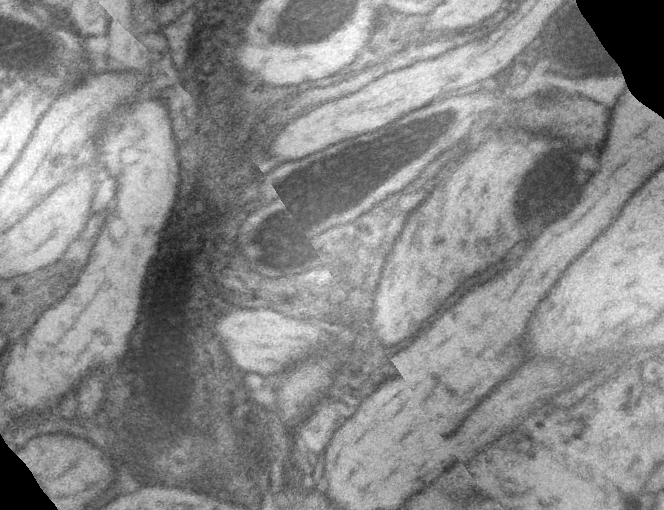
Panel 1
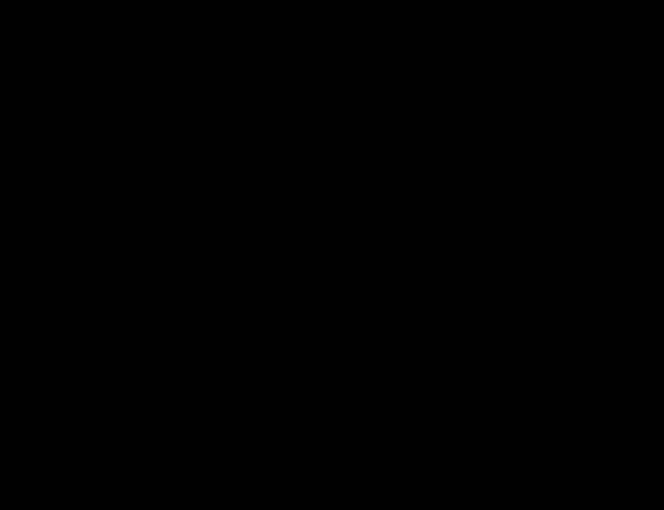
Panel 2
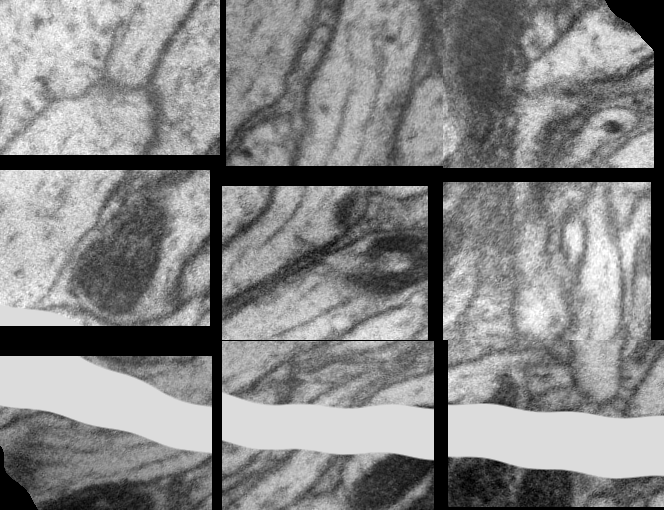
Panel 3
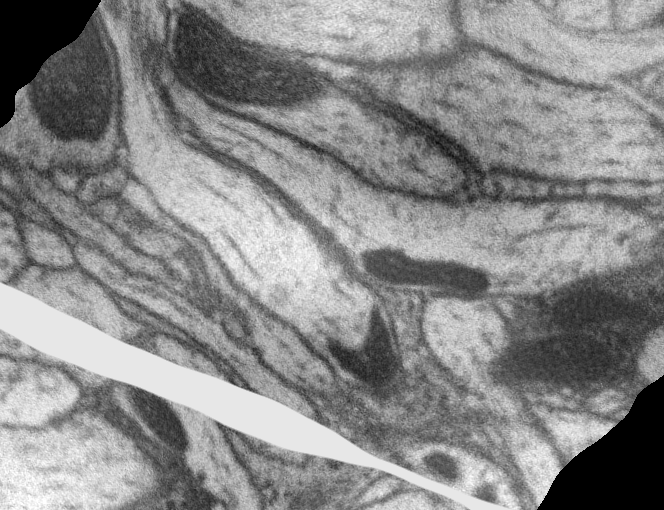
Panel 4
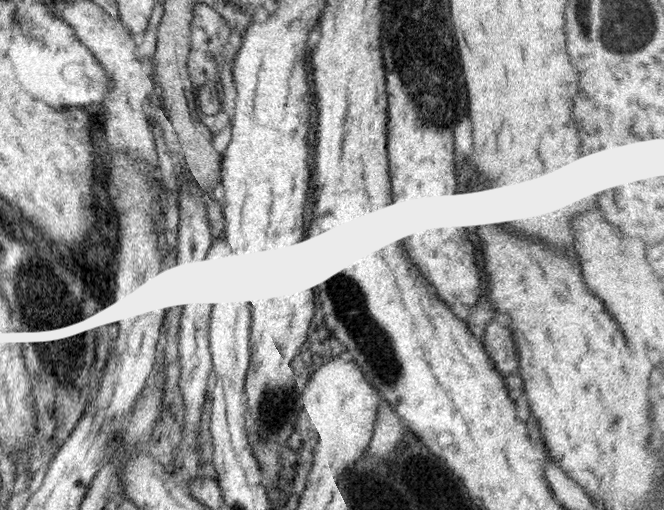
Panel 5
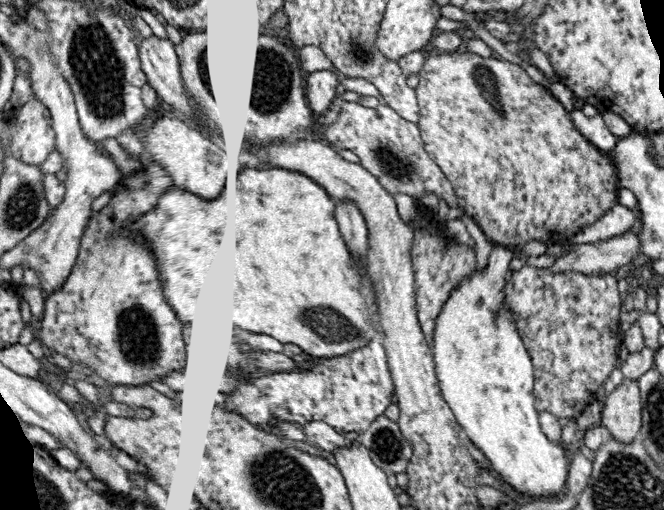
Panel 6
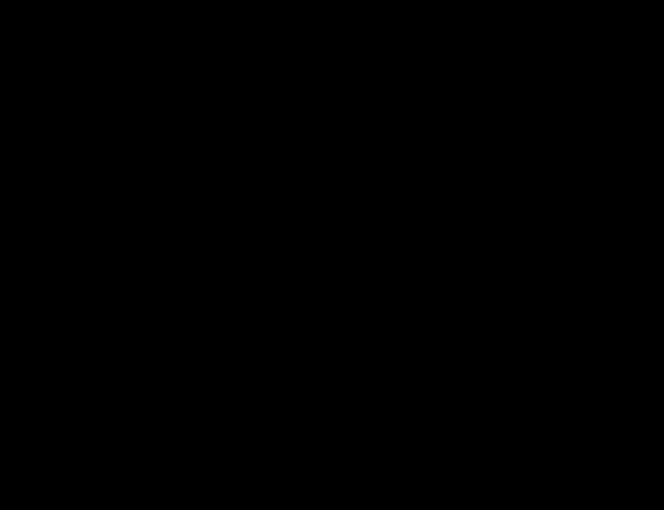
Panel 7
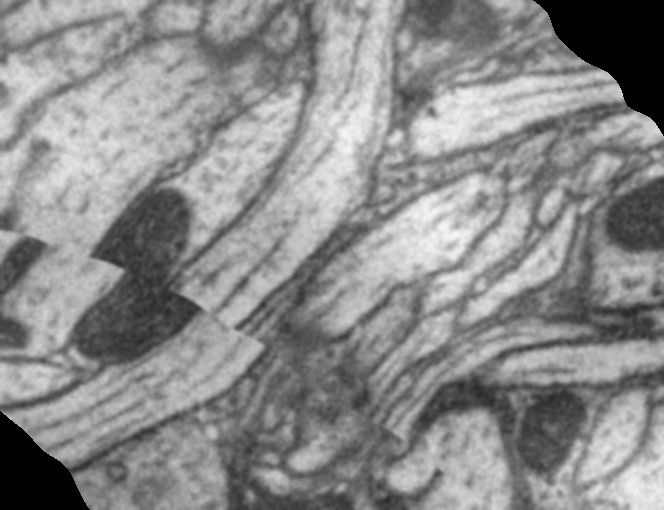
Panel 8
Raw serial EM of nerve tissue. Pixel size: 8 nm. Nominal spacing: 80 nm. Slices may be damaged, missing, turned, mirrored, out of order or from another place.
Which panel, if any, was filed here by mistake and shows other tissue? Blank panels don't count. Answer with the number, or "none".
6

